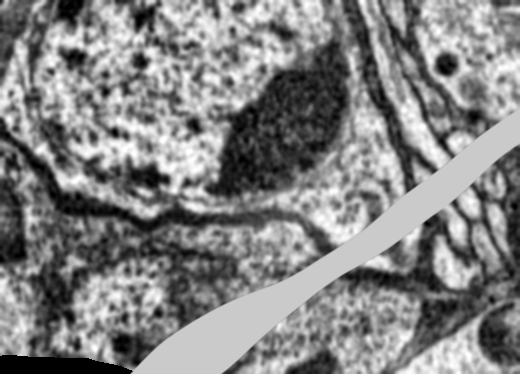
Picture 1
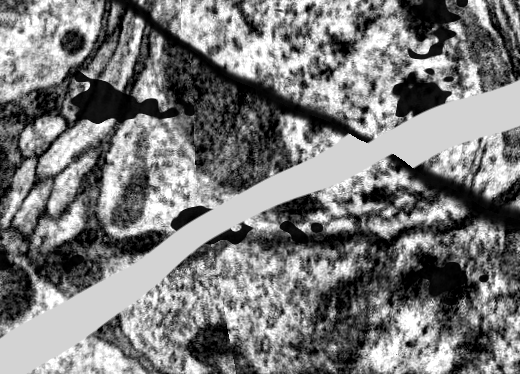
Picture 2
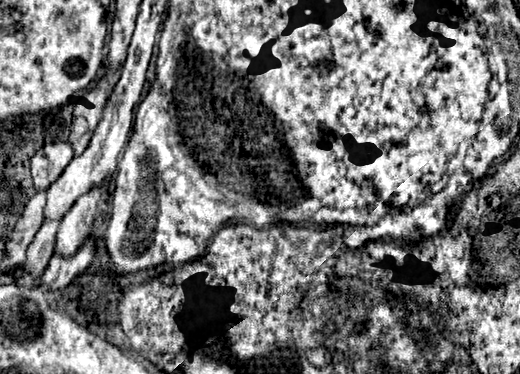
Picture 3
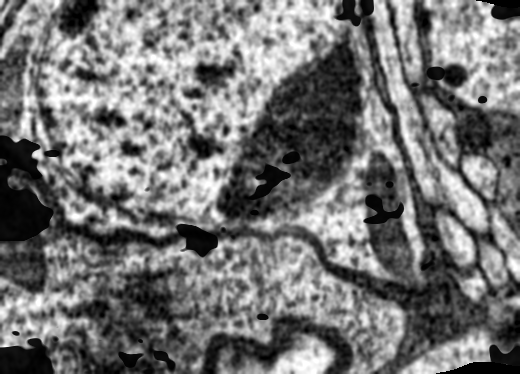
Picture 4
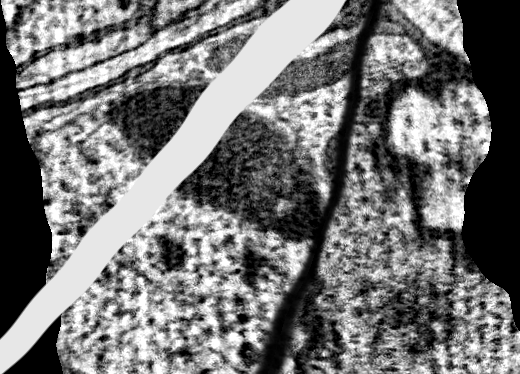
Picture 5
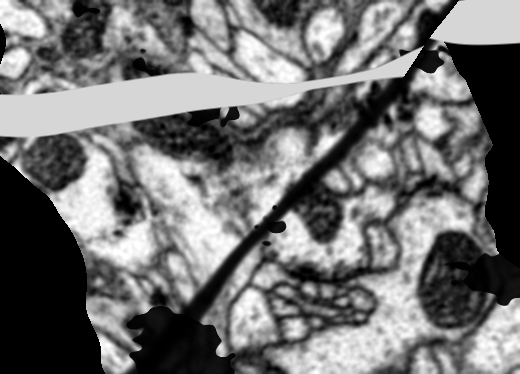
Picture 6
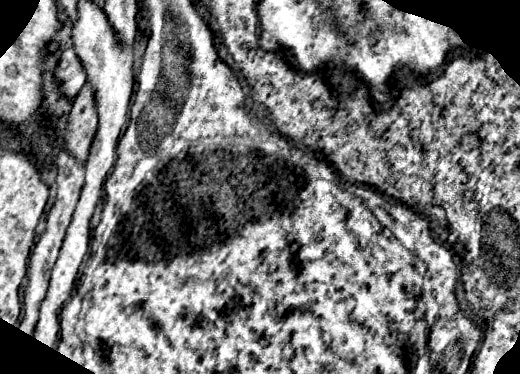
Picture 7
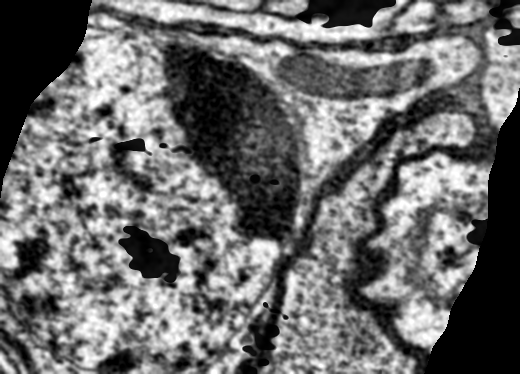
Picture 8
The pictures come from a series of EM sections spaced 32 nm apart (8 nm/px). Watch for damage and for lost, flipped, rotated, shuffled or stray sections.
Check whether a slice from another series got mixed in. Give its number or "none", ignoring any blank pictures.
6

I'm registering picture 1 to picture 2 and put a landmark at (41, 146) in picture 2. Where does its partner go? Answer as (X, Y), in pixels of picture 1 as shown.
(485, 193)

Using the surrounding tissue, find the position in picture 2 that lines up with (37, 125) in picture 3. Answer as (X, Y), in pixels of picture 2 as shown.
(29, 102)

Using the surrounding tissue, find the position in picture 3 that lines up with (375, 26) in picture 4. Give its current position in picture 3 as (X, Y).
(154, 18)

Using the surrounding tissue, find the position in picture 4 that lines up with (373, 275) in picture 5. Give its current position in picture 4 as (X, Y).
(169, 291)

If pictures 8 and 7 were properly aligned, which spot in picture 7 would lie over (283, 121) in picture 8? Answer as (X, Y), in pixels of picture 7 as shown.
(199, 152)

